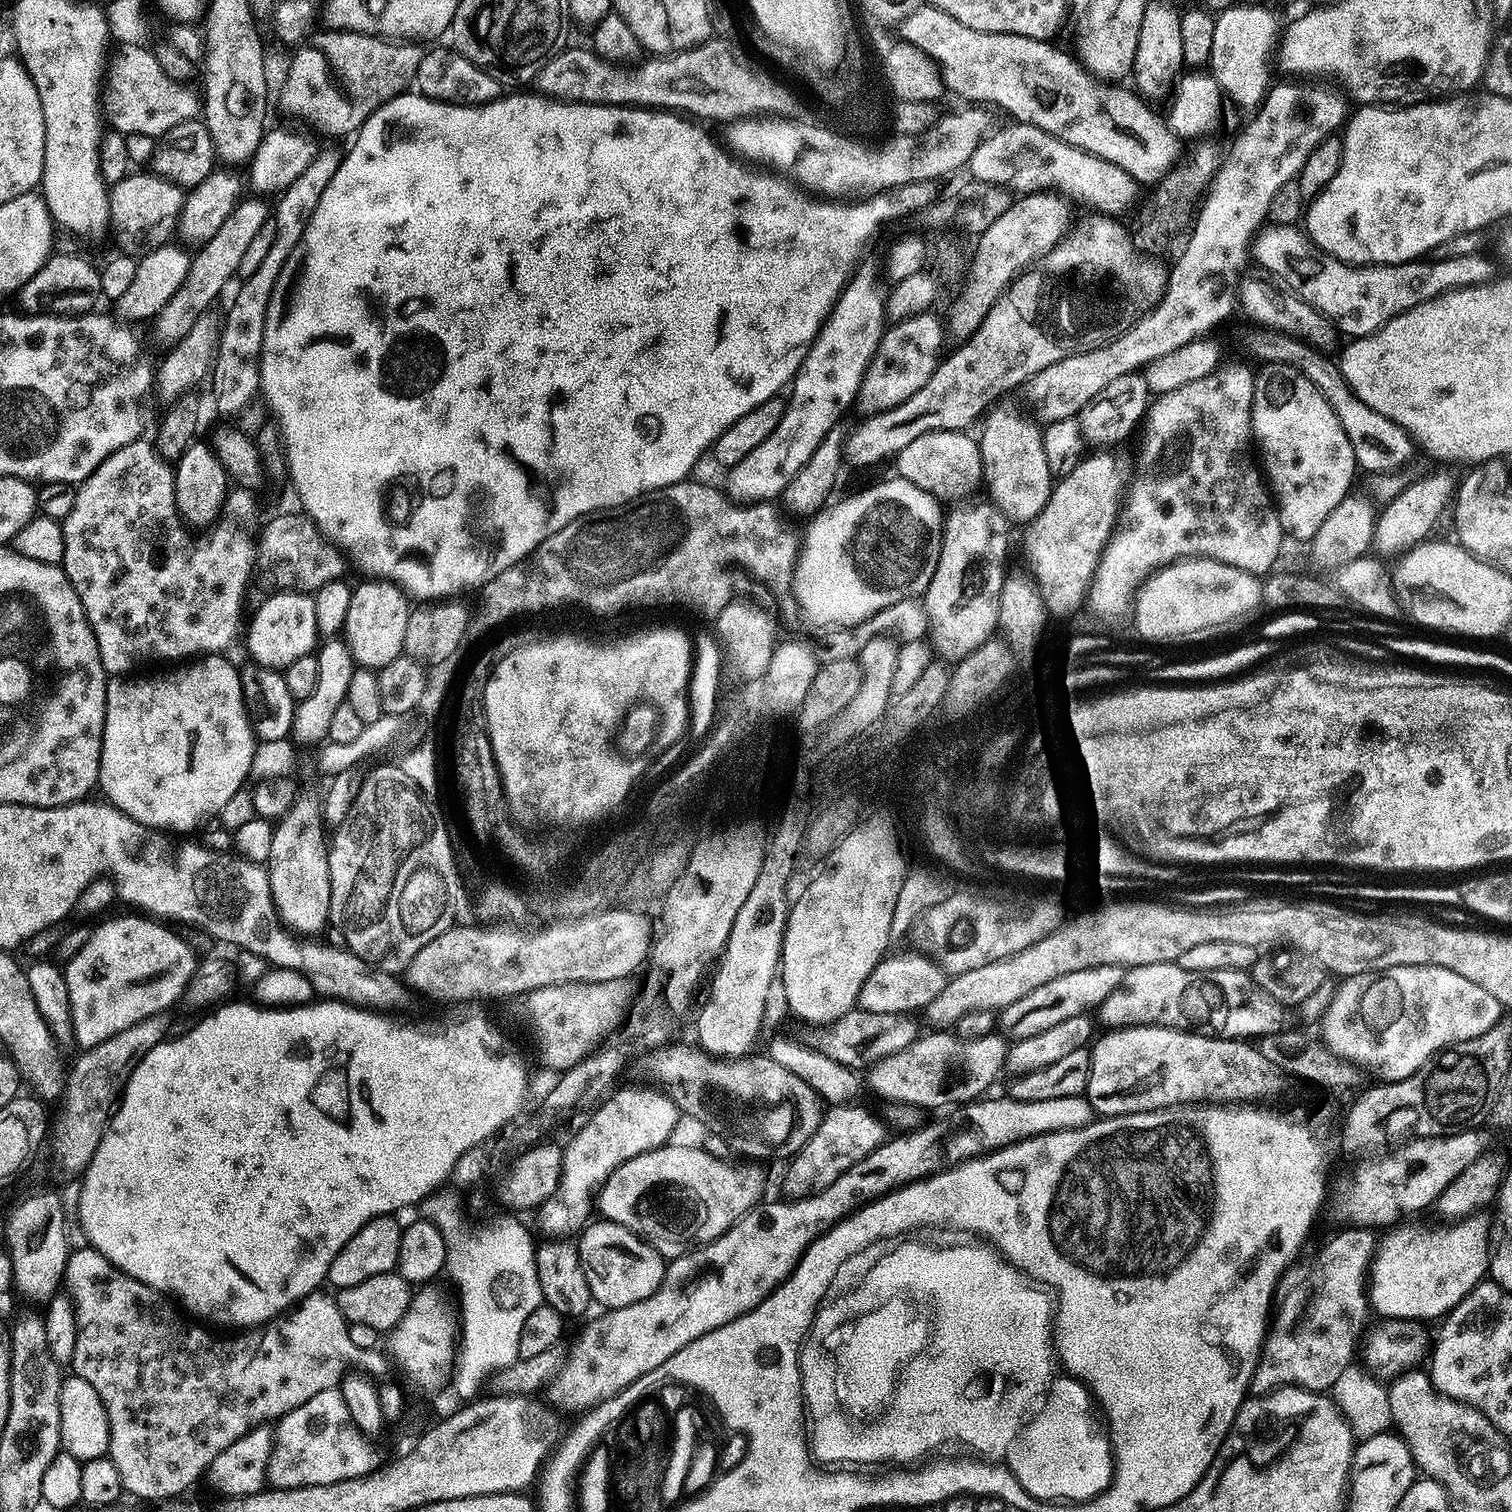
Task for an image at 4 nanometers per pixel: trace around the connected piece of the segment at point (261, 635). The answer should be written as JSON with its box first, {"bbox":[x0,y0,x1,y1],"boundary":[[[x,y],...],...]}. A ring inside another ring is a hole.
{"bbox":[248,590,318,670],"boundary":[[[276,590],[256,608],[248,624],[248,652],[263,668],[283,670],[298,658],[311,656],[318,648],[318,633],[314,622],[314,602],[307,592]]]}

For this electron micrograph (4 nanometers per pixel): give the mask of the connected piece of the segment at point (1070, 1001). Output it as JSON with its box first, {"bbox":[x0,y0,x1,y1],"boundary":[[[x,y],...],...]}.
{"bbox":[998,966,1125,1042],"boundary":[[[1094,966],[1090,970],[1074,970],[1070,974],[1062,974],[1058,978],[1053,978],[1051,982],[1046,982],[1042,986],[1037,986],[1037,988],[1030,994],[1025,994],[1023,998],[1018,998],[1018,1002],[1010,1002],[1010,1006],[1000,1009],[998,1013],[999,1031],[1003,1033],[1009,1041],[1015,1042],[1022,1038],[1034,1038],[1034,1034],[1042,1034],[1042,1030],[1050,1030],[1050,1026],[1058,1026],[1058,1022],[1066,1022],[1066,1018],[1074,1018],[1075,1016],[1082,1016],[1091,1013],[1093,1010],[1099,1009],[1100,1004],[1106,1002],[1106,998],[1110,998],[1110,994],[1114,994],[1114,990],[1118,990],[1123,985],[1124,974],[1125,969],[1120,966]]]}

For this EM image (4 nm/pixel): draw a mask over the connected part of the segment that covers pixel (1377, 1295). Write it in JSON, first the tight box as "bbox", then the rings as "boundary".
{"bbox":[1366,1214,1489,1322],"boundary":[[[1471,1214],[1452,1222],[1456,1224],[1440,1224],[1437,1228],[1408,1223],[1412,1222],[1404,1222],[1385,1231],[1376,1245],[1376,1255],[1370,1265],[1370,1279],[1366,1284],[1371,1311],[1375,1315],[1377,1312],[1377,1317],[1390,1320],[1429,1322],[1435,1316],[1443,1318],[1489,1275],[1488,1220],[1484,1214]]]}

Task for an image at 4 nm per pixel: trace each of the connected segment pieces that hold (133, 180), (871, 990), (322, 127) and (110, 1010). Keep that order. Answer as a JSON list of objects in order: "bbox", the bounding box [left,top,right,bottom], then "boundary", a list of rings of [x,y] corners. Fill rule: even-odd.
[{"bbox":[108,170,185,257],"boundary":[[[148,170],[123,176],[118,183],[108,188],[111,235],[116,235],[116,244],[125,256],[142,257],[163,244],[169,243],[177,231],[180,210],[184,205],[185,189],[179,184],[164,179]]]},{"bbox":[858,954,946,1014],"boundary":[[[922,954],[916,956],[885,955],[884,959],[870,970],[870,978],[862,982],[858,1008],[861,1012],[874,1014],[914,1014],[919,1010],[927,1009],[938,994],[942,994],[946,983],[946,974],[932,960]]]},{"bbox":[280,32,424,137],"boundary":[[[318,32],[311,37],[316,48],[300,46],[293,51],[297,52],[280,88],[280,108],[296,120],[305,120],[324,136],[351,137],[374,110],[413,87],[424,52],[416,42],[397,42],[361,32]]]},{"bbox":[63,914,198,1049],"boundary":[[[144,914],[137,915],[116,916],[96,929],[93,927],[82,950],[78,950],[78,954],[74,954],[74,958],[67,961],[63,969],[72,1007],[72,1032],[75,1043],[80,1043],[81,1049],[98,1046],[106,1042],[106,1038],[114,1038],[114,1034],[122,1034],[122,1030],[130,1030],[130,1026],[150,1016],[165,1013],[176,999],[181,999],[188,983],[192,981],[192,975],[196,973],[198,956],[184,936],[175,936],[164,925],[167,923],[157,922]]]}]

